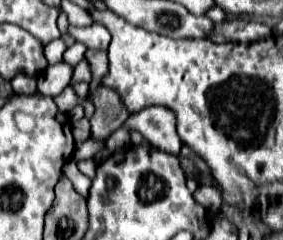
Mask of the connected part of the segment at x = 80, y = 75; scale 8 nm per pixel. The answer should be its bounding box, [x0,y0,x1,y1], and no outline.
[72,59,92,84]

